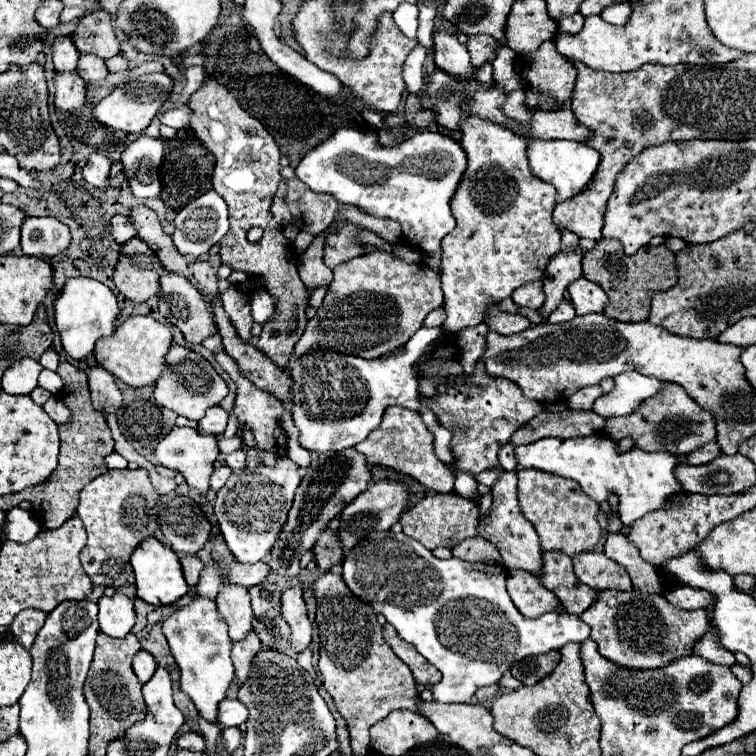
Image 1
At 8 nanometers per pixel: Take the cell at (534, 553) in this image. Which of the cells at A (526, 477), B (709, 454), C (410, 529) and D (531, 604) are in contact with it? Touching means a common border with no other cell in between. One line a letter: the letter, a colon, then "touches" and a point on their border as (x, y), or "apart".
A: touches (526, 516)
B: apart
C: touches (477, 525)
D: touches (526, 571)

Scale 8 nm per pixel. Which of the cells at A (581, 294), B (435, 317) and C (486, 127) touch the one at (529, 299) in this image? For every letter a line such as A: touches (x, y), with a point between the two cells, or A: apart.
A: apart
B: apart
C: touches (524, 284)

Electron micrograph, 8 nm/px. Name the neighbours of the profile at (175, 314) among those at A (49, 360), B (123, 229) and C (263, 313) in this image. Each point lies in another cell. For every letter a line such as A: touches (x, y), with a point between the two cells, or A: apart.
A: apart
B: apart
C: apart

